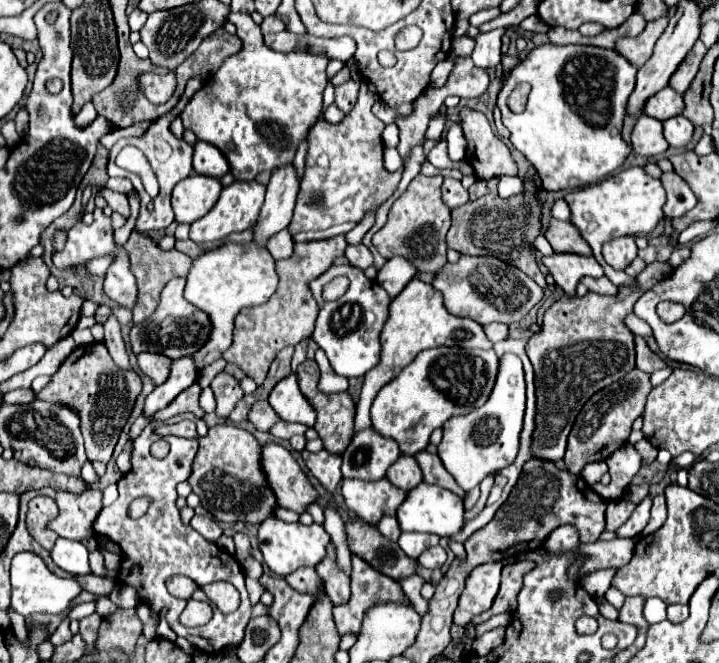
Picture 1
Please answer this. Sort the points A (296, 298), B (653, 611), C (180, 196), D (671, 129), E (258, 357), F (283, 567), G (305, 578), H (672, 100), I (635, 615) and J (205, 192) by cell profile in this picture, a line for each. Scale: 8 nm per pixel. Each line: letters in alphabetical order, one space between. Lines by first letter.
A E
B
C J
D
F
G
H
I

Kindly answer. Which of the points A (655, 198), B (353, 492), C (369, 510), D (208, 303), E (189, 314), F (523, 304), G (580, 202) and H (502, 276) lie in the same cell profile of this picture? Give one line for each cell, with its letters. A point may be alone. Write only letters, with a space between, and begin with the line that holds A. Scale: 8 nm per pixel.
A G
B C
D
E
F H

